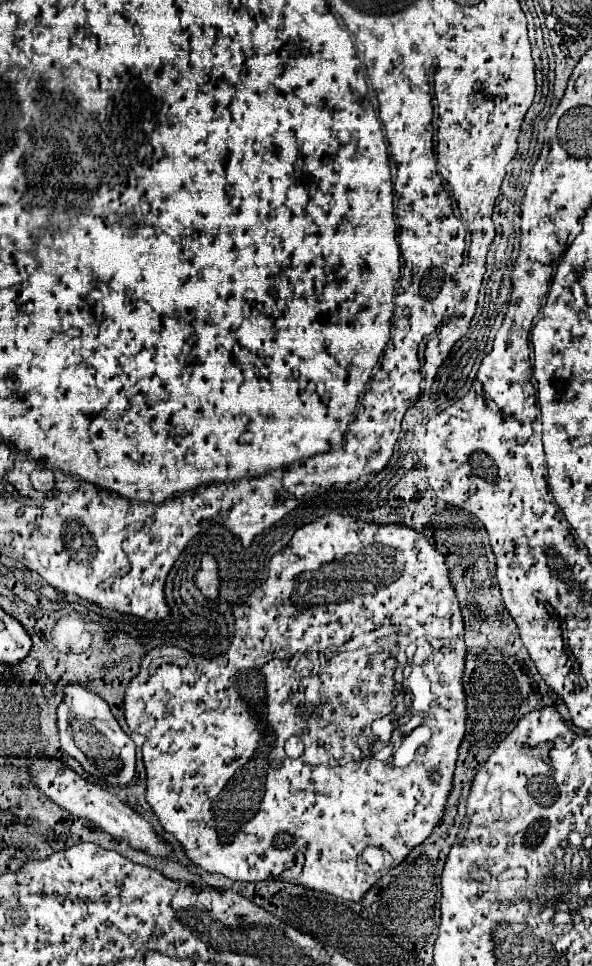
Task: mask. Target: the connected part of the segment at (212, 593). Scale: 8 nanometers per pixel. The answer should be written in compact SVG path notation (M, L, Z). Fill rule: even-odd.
M203 556L201 568L195 572L193 584L211 602L219 602L219 568L213 556Z

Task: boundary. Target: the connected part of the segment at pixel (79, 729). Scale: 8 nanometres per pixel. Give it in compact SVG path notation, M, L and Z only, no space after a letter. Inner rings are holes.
M67 684L63 688L63 700L57 706L57 728L61 736L61 748L71 754L93 778L99 782L109 782L111 786L127 786L133 780L135 744L121 730L107 702L99 694L81 684Z

